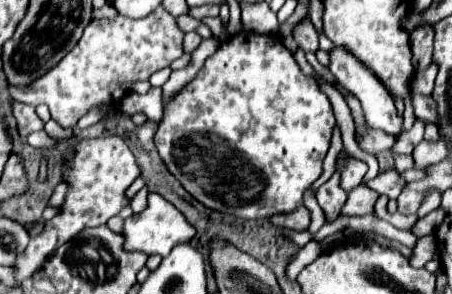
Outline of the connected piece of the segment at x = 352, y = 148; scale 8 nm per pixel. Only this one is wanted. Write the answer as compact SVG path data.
M317 75L318 84L320 89L328 96L334 115L336 118L336 123L340 128L343 147L345 151L352 157L364 160L368 164L368 172L364 176L364 180L372 180L374 174L378 172L378 162L372 154L364 152L361 150L355 141L355 123L351 115L351 110L349 109L344 97L340 92L334 88L331 84L322 79L321 76Z

